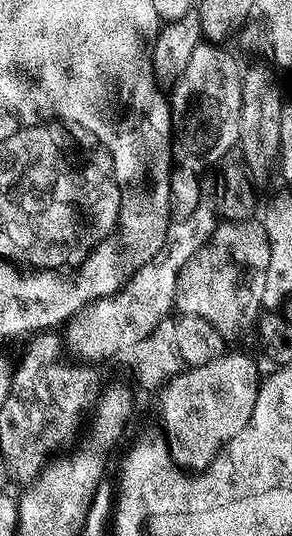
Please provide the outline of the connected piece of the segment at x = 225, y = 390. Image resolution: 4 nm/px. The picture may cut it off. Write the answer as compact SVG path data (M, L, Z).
M225 353L217 357L217 361L209 361L209 365L187 367L182 373L174 376L167 386L158 392L159 411L163 414L162 430L167 437L167 445L171 458L180 468L198 473L211 463L211 460L222 451L223 447L245 429L249 417L253 413L253 405L257 405L257 393L261 386L259 367L247 355L231 355Z

